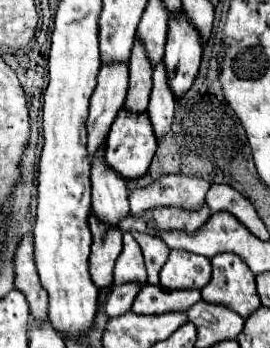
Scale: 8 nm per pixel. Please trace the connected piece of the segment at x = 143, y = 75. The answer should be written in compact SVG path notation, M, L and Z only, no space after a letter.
M138 41L134 45L128 69L130 69L130 87L124 101L124 111L146 113L152 91L152 67L150 63L146 63L146 51L138 47Z

